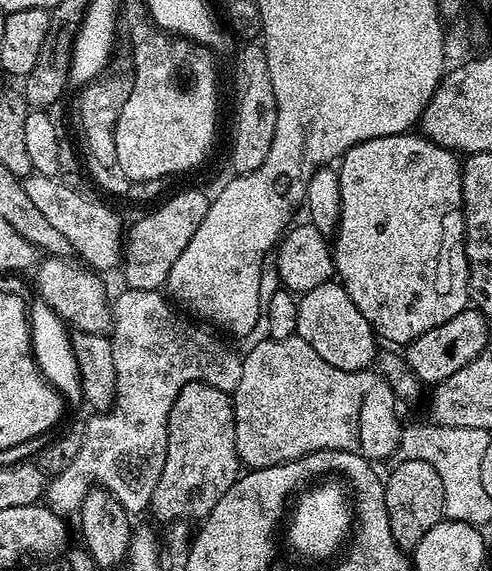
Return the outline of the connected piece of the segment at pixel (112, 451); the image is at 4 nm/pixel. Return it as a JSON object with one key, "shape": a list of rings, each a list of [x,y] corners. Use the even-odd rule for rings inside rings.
{"shape":[[[128,286],[123,290],[119,297],[114,297],[111,306],[113,325],[110,338],[116,371],[115,403],[106,410],[96,411],[92,415],[95,417],[86,421],[81,454],[77,454],[77,458],[73,458],[73,462],[69,462],[61,474],[50,477],[47,485],[47,507],[64,518],[70,517],[70,512],[71,515],[78,513],[79,507],[85,502],[85,494],[95,485],[111,492],[129,514],[146,513],[151,507],[153,490],[157,490],[157,478],[161,478],[161,466],[165,466],[167,419],[177,394],[181,394],[181,390],[190,384],[217,386],[222,392],[233,394],[237,390],[237,382],[241,382],[243,356],[235,348],[233,350],[229,345],[222,344],[218,335],[210,336],[206,327],[198,323],[190,324],[186,315],[178,316],[170,308],[172,305],[162,291],[139,290]]]}

